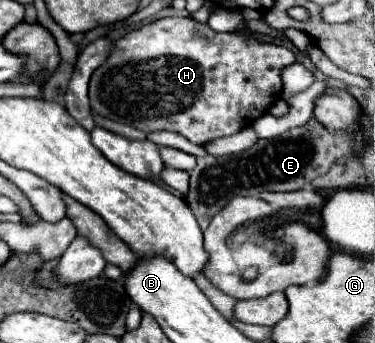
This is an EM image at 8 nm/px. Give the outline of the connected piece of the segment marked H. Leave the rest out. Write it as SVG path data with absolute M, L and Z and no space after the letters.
M190 16L188 18L160 18L160 20L154 20L146 26L140 26L138 30L130 30L128 34L124 34L122 38L118 38L114 42L114 48L112 52L108 54L106 62L102 66L98 66L90 78L90 108L94 114L102 116L102 118L108 118L108 120L116 120L116 122L124 122L124 124L130 124L134 128L140 128L144 132L156 132L156 130L172 130L172 132L178 132L182 136L186 136L190 142L194 144L200 144L204 146L206 142L210 140L216 140L216 138L222 138L222 136L230 136L230 134L236 134L238 130L246 128L248 124L252 124L256 118L260 118L262 114L266 114L266 110L280 98L280 92L282 92L282 80L280 80L280 72L284 66L296 62L296 56L294 52L290 52L288 48L284 46L276 46L276 44L264 44L264 42L258 42L254 36L242 36L238 32L228 32L228 34L220 34L220 32L214 32L212 28L208 28L208 24L200 24L196 20L192 20Z

